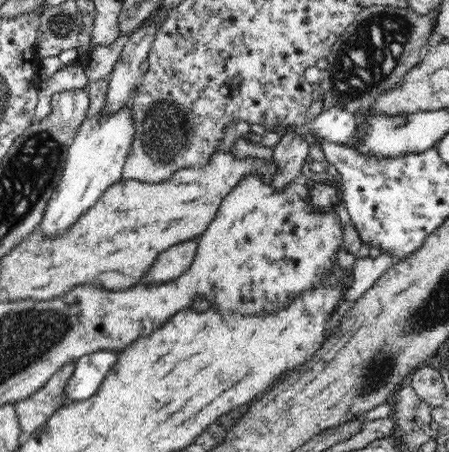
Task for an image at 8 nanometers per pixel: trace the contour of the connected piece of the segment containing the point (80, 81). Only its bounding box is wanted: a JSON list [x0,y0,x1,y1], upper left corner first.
[31,64,88,125]

